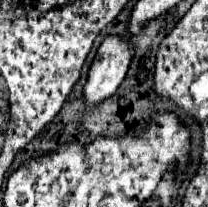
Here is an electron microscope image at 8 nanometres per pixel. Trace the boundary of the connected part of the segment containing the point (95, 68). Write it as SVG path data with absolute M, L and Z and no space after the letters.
M118 37L104 39L90 65L82 89L84 105L96 107L110 95L114 95L118 85L124 81L132 55L134 55L134 47L130 43L124 43Z

